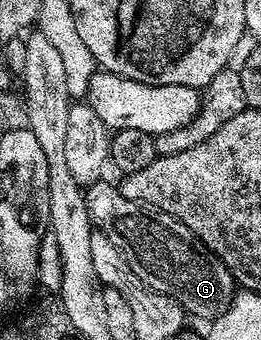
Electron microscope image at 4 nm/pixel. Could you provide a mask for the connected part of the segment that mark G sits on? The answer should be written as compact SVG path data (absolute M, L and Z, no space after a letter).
M102 179L85 189L89 219L131 263L131 271L156 293L166 293L170 302L185 310L190 318L218 317L235 296L233 272L210 249L198 241L179 219L152 205L141 205L127 199L109 179Z

